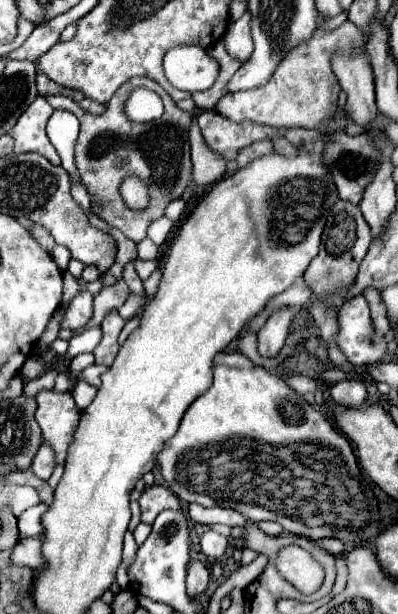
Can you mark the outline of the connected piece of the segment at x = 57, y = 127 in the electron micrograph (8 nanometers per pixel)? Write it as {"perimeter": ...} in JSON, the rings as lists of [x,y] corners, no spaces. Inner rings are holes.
{"perimeter":[[[55,110],[53,116],[49,118],[47,124],[47,136],[51,140],[51,144],[55,146],[57,154],[61,156],[61,166],[67,170],[67,174],[71,176],[73,184],[83,184],[79,178],[79,172],[75,168],[75,142],[79,136],[79,120],[75,114],[67,112],[67,110]]]}

